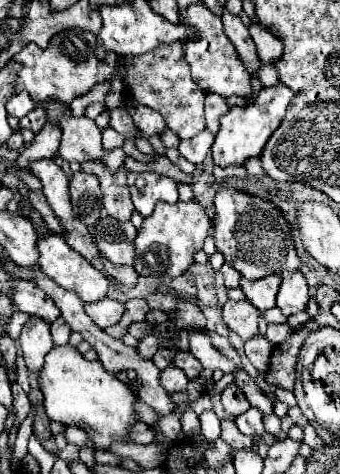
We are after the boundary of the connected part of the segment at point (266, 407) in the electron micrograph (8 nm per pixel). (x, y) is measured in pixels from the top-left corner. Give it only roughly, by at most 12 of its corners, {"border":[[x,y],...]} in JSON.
{"border":[[234,371],[234,383],[248,403],[264,415],[272,413],[272,401],[248,377]]}

